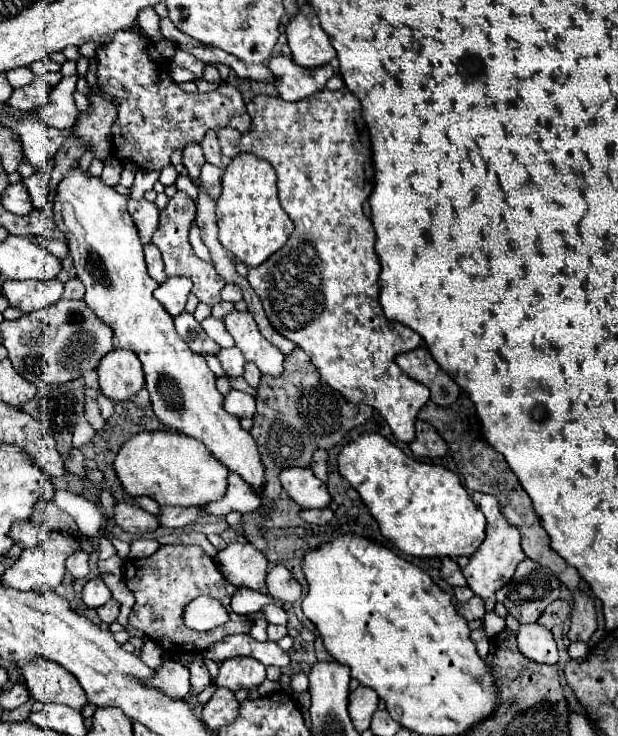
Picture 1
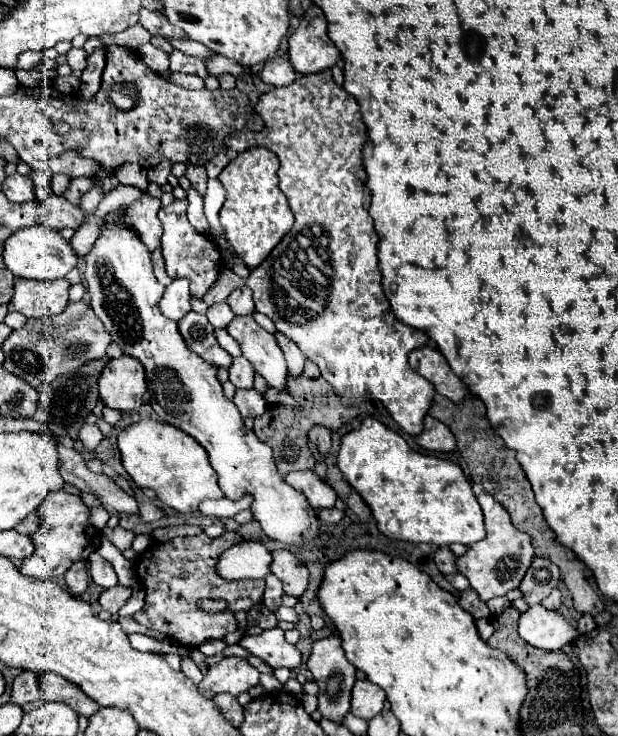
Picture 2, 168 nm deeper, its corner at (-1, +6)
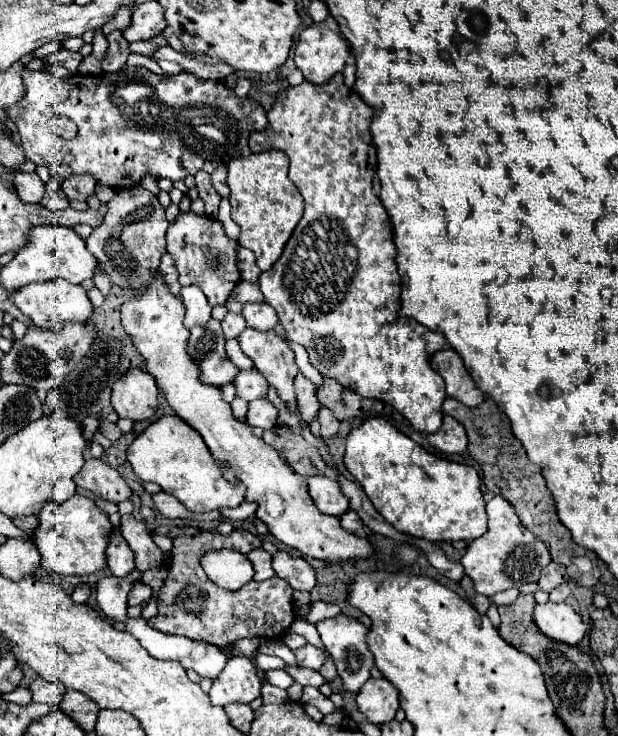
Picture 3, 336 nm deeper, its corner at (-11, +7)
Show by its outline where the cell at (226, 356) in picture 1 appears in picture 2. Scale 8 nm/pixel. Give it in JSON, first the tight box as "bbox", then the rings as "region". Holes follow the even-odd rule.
{"bbox":[229,357,253,389],"region":[[[237,357],[233,359],[231,367],[229,367],[229,381],[239,389],[249,389],[253,387],[253,365],[245,359],[245,357]]]}

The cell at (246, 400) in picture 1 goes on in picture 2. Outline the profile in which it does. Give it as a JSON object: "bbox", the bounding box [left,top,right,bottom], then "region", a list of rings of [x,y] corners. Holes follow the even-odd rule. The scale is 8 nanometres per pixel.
{"bbox":[233,389,267,417],"region":[[[237,389],[233,403],[237,405],[237,409],[243,417],[257,417],[257,415],[263,415],[263,411],[267,409],[265,399],[255,389],[249,389],[249,391]]]}

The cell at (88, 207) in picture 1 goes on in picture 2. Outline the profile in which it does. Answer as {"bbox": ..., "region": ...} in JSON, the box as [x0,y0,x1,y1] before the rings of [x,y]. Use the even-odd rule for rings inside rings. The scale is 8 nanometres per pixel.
{"bbox":[83,207,319,545],"region":[[[119,207],[103,217],[101,223],[101,233],[97,241],[93,243],[91,251],[83,257],[85,259],[85,281],[87,281],[87,291],[91,299],[91,307],[105,325],[107,333],[113,337],[113,341],[121,347],[123,353],[139,359],[145,367],[145,377],[147,377],[147,391],[149,391],[149,405],[153,411],[169,425],[189,433],[197,443],[207,451],[211,467],[219,475],[219,487],[227,499],[241,499],[245,493],[253,495],[253,517],[261,523],[263,531],[281,543],[287,545],[303,545],[309,543],[317,531],[319,531],[319,519],[315,509],[309,507],[307,499],[303,499],[301,493],[297,493],[289,483],[277,473],[275,461],[273,461],[273,451],[257,439],[257,435],[243,425],[243,417],[237,411],[235,403],[225,397],[223,387],[217,379],[217,367],[211,363],[205,363],[197,353],[189,351],[187,343],[183,341],[177,323],[167,319],[157,303],[163,297],[165,287],[155,279],[153,275],[153,265],[149,259],[149,249],[145,243],[141,243],[137,231],[133,231],[125,223],[127,207]]]}

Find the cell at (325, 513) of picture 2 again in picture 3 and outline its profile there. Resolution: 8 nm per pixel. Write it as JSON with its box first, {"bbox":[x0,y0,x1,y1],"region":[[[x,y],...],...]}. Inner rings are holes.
{"bbox":[341,510,363,532],"region":[[[349,510],[347,514],[341,516],[341,526],[343,526],[347,532],[355,532],[355,530],[359,530],[359,528],[363,526],[363,522],[361,522],[361,518],[357,516],[357,512]]]}

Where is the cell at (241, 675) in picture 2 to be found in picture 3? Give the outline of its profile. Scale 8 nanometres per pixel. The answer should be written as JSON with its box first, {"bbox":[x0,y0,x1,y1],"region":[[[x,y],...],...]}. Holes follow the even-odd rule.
{"bbox":[209,658,261,706],"region":[[[229,658],[227,666],[213,680],[209,690],[211,704],[227,706],[231,702],[249,704],[261,694],[261,680],[247,658]]]}

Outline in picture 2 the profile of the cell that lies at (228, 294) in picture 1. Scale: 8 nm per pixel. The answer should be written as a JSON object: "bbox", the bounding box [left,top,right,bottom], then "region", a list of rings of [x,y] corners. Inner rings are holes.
{"bbox":[227,287,255,315],"region":[[[241,287],[235,289],[229,297],[227,297],[229,307],[233,309],[235,315],[251,315],[255,311],[253,299],[251,299],[251,289],[249,287]]]}

